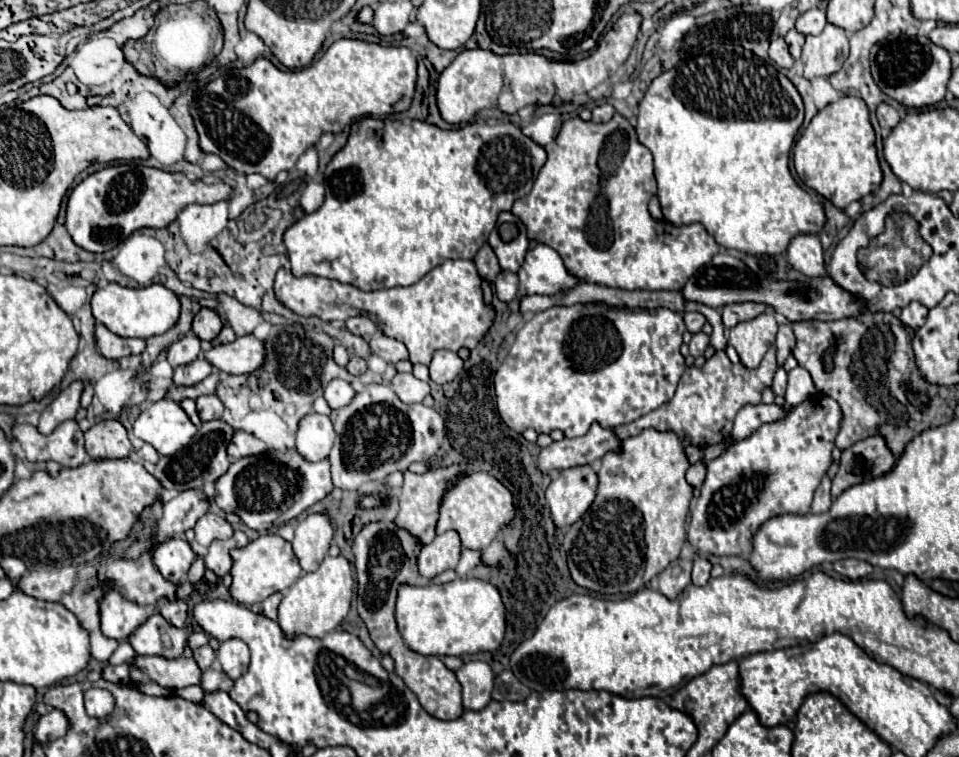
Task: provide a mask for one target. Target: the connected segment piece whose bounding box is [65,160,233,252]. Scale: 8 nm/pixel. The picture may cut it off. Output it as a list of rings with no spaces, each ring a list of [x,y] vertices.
[[[133,160],[105,166],[81,180],[69,194],[65,226],[77,246],[89,252],[107,252],[123,242],[133,230],[145,226],[167,228],[185,206],[229,200],[231,192],[233,188],[225,182],[205,184],[201,180],[189,180],[183,172],[163,172]]]

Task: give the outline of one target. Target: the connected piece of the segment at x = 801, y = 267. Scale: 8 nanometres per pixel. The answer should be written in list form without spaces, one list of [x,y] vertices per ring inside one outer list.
[[[797,234],[791,238],[785,252],[787,262],[805,276],[825,276],[823,248],[817,234]]]

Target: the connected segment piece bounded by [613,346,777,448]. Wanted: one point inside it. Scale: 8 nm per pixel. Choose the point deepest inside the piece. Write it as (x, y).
(707, 398)

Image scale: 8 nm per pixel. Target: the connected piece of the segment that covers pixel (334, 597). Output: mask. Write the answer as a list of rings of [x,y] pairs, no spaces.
[[[325,556],[321,566],[315,572],[303,574],[285,594],[279,604],[279,626],[287,638],[297,636],[311,636],[311,638],[323,638],[331,630],[335,630],[345,616],[349,614],[355,574],[351,570],[351,564],[345,556]]]

